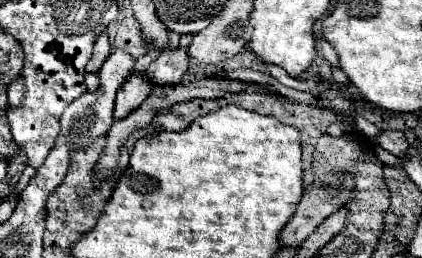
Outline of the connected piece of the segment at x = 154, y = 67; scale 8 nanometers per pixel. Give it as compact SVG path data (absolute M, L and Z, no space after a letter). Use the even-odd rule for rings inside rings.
M165 48L155 62L151 62L149 70L145 76L149 78L151 84L155 86L165 86L165 84L177 84L185 76L189 68L189 56L185 48Z

